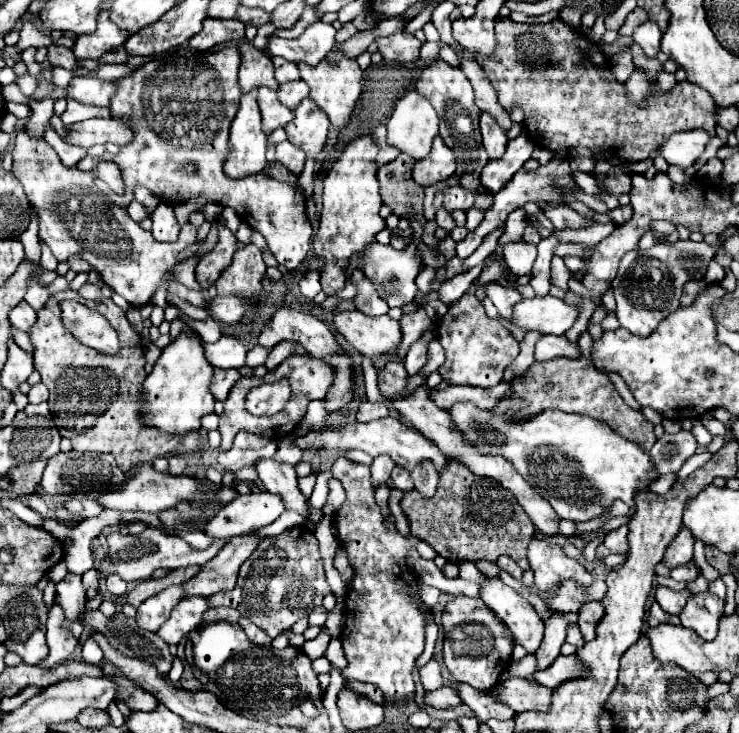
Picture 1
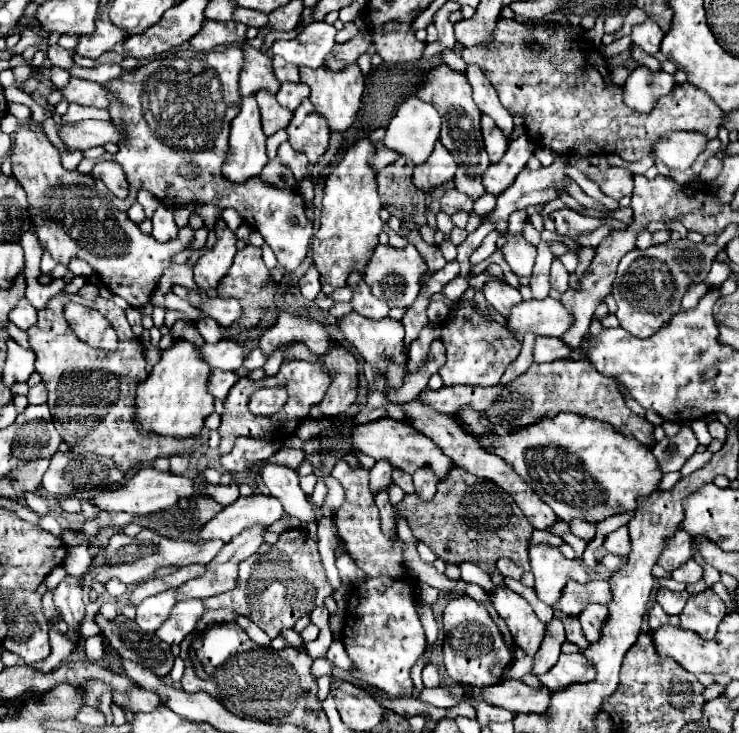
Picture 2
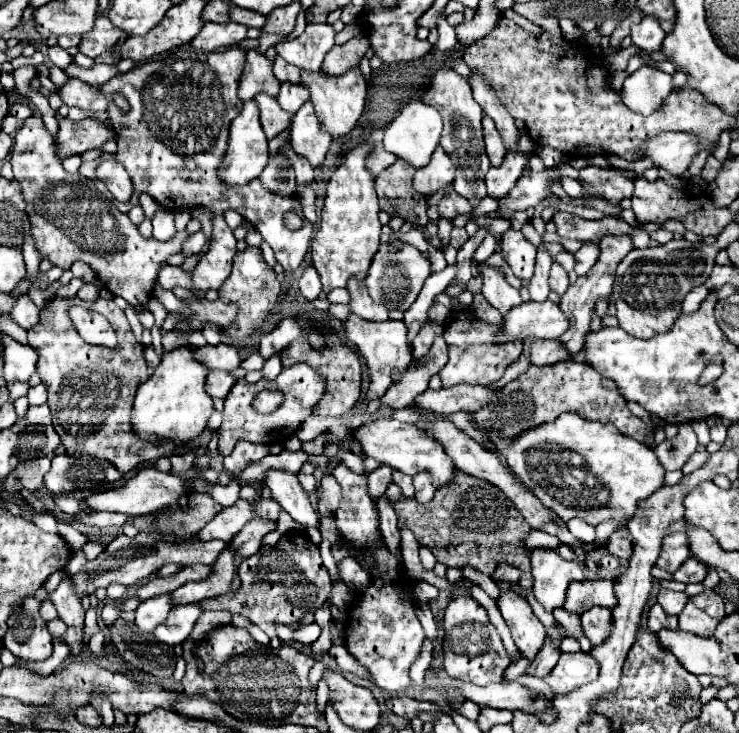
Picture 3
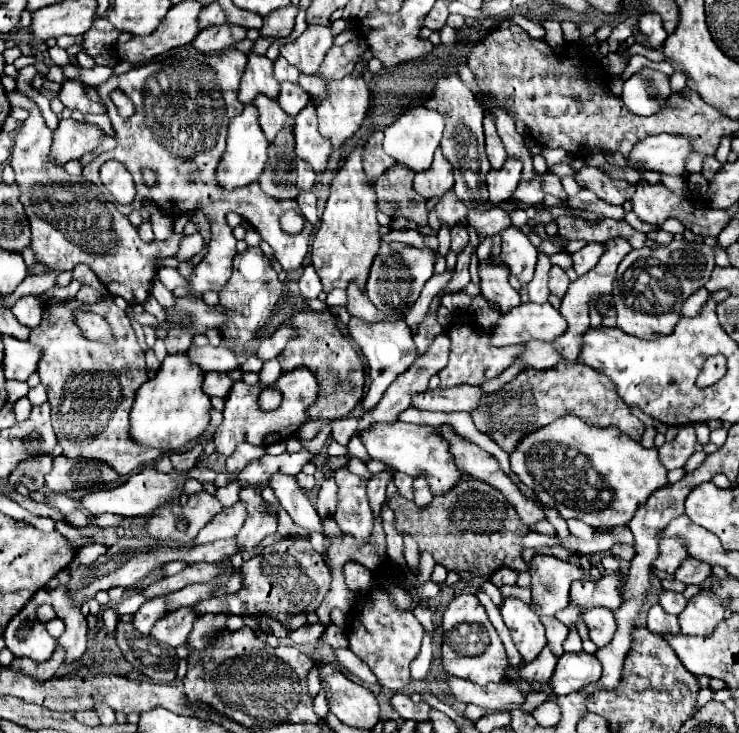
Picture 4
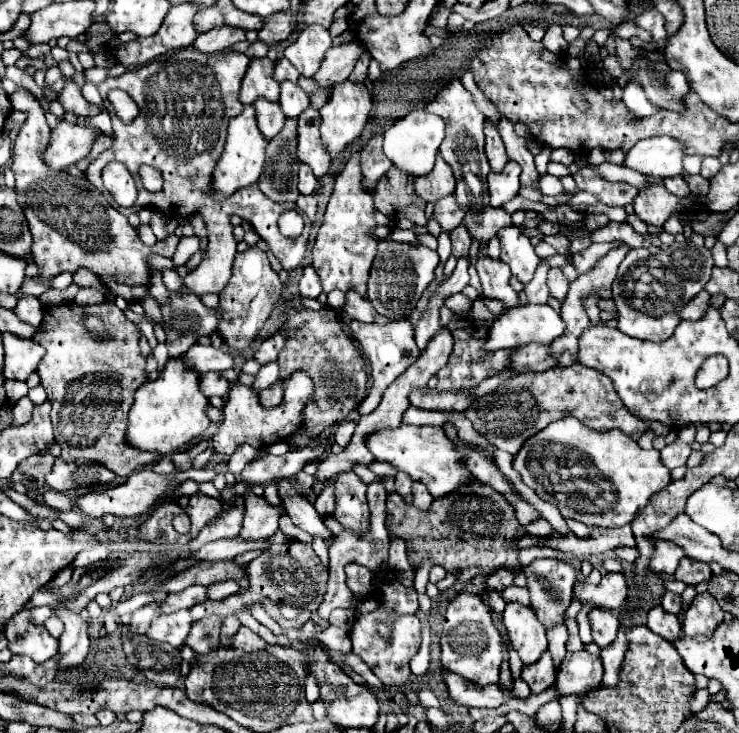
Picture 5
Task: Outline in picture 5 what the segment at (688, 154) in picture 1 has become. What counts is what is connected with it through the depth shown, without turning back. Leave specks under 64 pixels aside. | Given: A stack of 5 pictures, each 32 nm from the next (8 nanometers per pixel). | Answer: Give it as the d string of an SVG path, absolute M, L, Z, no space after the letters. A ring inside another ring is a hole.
M668 136L640 140L624 158L626 168L640 172L644 176L654 176L664 180L666 176L682 174L684 146Z

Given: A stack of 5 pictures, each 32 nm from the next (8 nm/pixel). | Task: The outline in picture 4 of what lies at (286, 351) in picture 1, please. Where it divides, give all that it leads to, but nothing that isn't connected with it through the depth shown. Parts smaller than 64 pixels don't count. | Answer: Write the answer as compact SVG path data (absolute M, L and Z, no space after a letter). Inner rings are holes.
M268 360L268 362L264 362L264 366L260 370L258 384L262 384L266 388L268 384L274 384L278 380L278 376L280 376L280 364L278 364L278 360Z

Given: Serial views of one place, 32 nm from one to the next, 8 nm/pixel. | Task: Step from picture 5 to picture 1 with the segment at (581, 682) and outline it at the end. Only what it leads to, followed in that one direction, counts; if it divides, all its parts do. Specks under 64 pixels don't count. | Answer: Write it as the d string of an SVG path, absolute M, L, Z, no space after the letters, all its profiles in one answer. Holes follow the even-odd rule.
M560 654L550 668L546 668L544 672L534 672L534 678L538 680L538 684L548 686L550 690L556 690L560 684L568 680L588 678L588 676L590 676L590 670L582 664L582 660L576 654L570 654L570 656Z

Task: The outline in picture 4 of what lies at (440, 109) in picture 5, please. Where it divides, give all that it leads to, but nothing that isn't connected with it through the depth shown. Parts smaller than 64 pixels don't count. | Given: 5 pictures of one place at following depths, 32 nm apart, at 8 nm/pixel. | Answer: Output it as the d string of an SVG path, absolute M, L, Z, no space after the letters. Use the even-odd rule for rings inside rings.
M454 72L440 74L438 82L436 82L436 90L430 98L424 100L424 106L436 110L446 120L444 140L442 140L440 148L442 148L444 158L454 168L454 176L456 176L454 192L458 194L458 200L462 200L466 204L468 202L484 202L488 196L480 194L480 188L484 186L486 174L490 172L490 164L488 164L488 158L484 152L484 132L482 132L484 112L480 110L472 92L466 88L466 84L460 80L458 74L454 74Z

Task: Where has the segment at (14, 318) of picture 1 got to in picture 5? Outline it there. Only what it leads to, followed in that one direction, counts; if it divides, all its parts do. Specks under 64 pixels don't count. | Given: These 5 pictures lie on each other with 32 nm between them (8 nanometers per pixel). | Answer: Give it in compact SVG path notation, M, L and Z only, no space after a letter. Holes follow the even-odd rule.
M24 294L18 298L18 306L14 308L14 314L32 326L40 326L42 316L44 316L44 308L36 296Z

